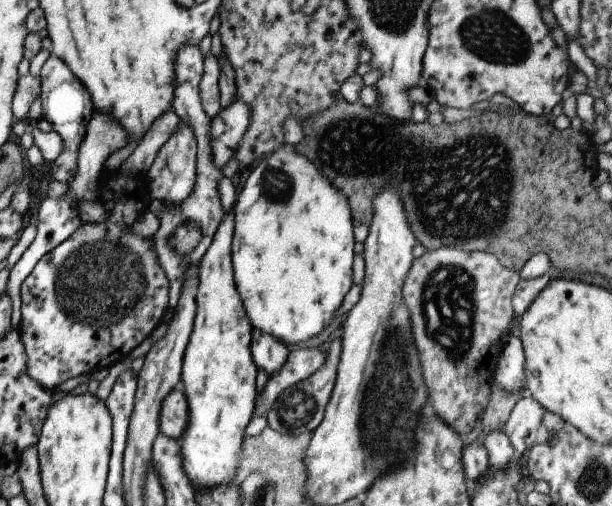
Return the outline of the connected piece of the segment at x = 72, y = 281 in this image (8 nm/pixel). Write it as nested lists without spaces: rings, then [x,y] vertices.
[[[99,181],[97,194],[100,196],[98,200],[104,205],[104,208],[109,213],[109,217],[105,221],[80,223],[80,226],[71,236],[64,239],[58,246],[56,246],[56,248],[47,252],[38,261],[38,264],[32,269],[31,274],[22,281],[19,290],[21,294],[21,324],[18,328],[20,329],[21,339],[25,346],[25,353],[27,354],[27,373],[36,380],[40,386],[53,392],[56,392],[60,384],[66,382],[69,378],[76,378],[76,376],[82,376],[82,374],[93,374],[101,368],[106,368],[107,366],[112,367],[114,364],[123,361],[132,353],[134,348],[136,348],[143,340],[146,340],[151,332],[162,323],[165,312],[169,308],[169,280],[166,276],[165,270],[161,267],[161,264],[157,259],[157,252],[154,249],[153,238],[142,237],[136,235],[132,231],[132,225],[138,220],[139,216],[148,212],[150,208],[149,202],[152,198],[150,198],[148,192],[146,192],[144,188],[129,197],[118,198],[112,190],[106,188],[106,186]]]

